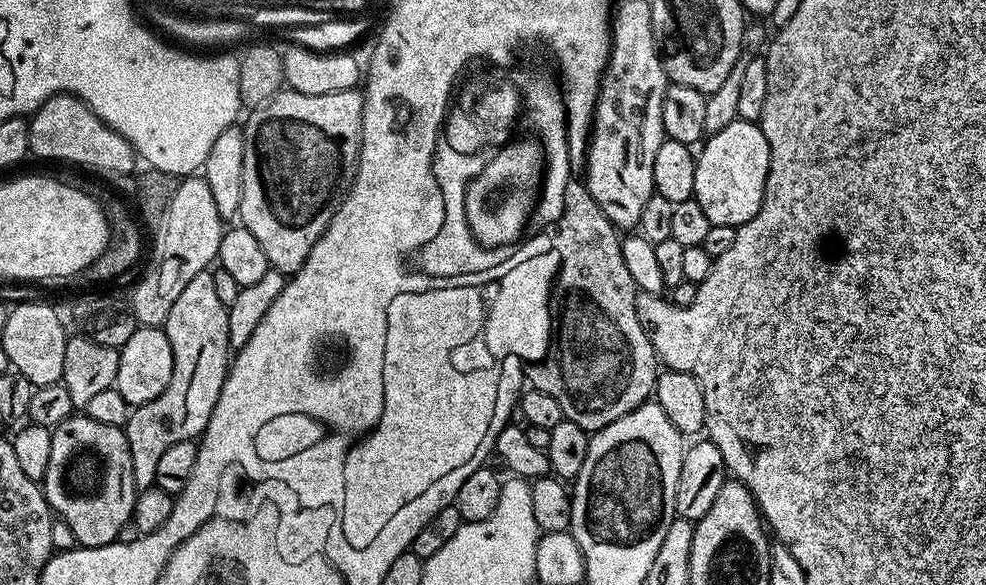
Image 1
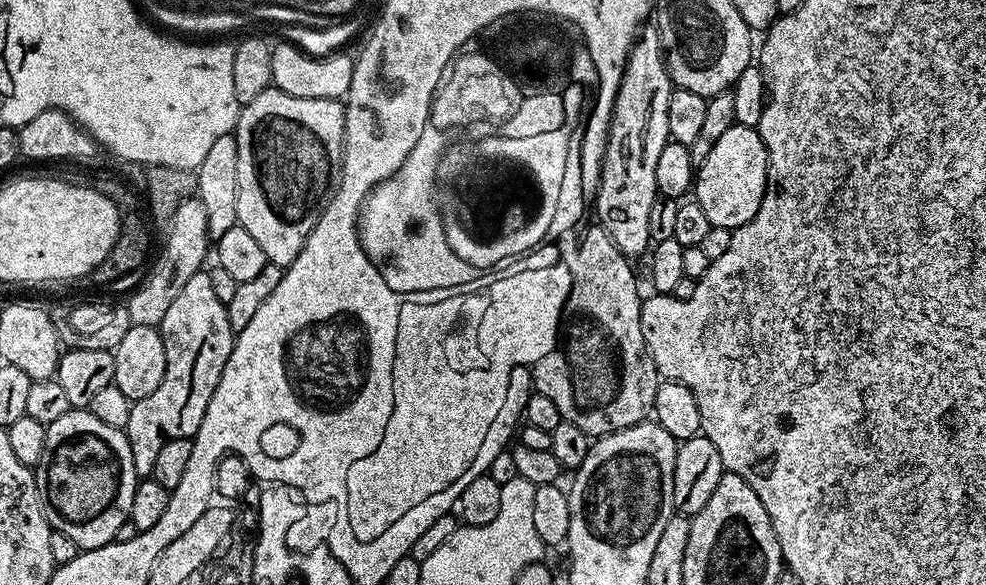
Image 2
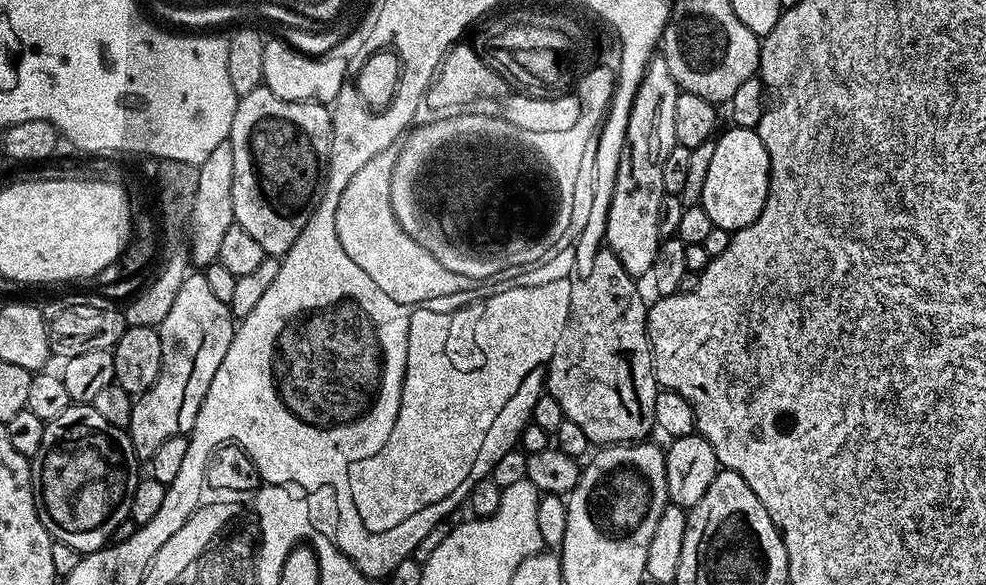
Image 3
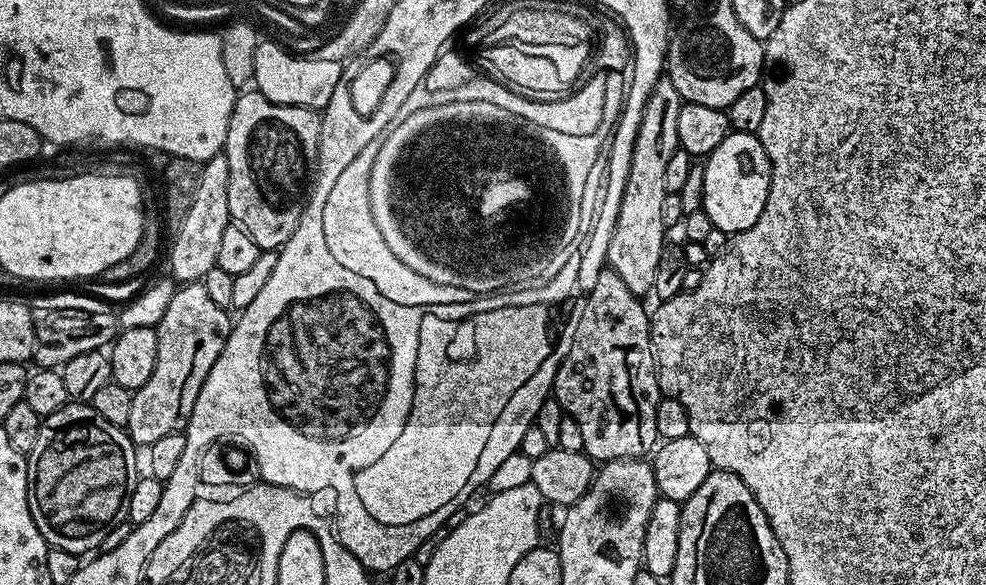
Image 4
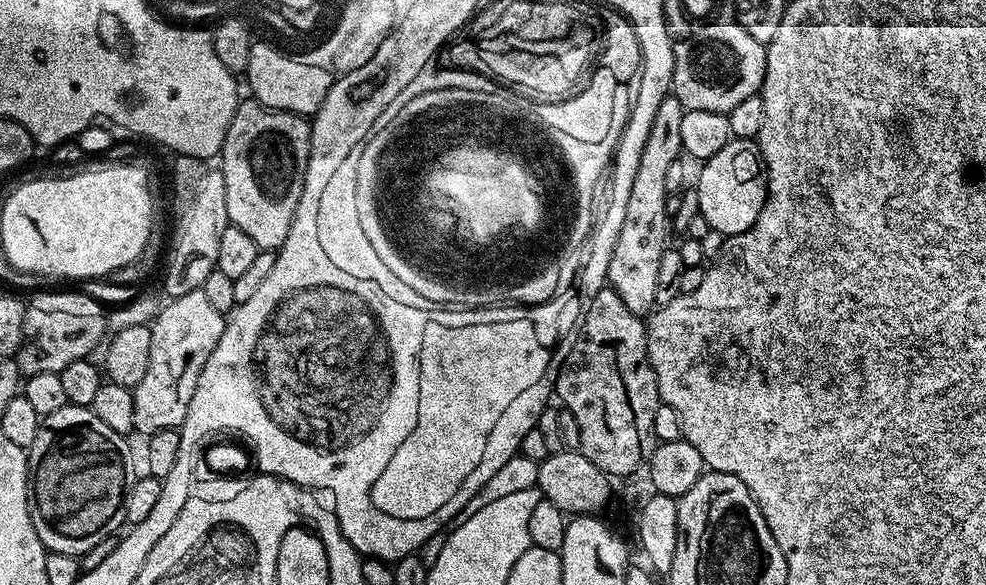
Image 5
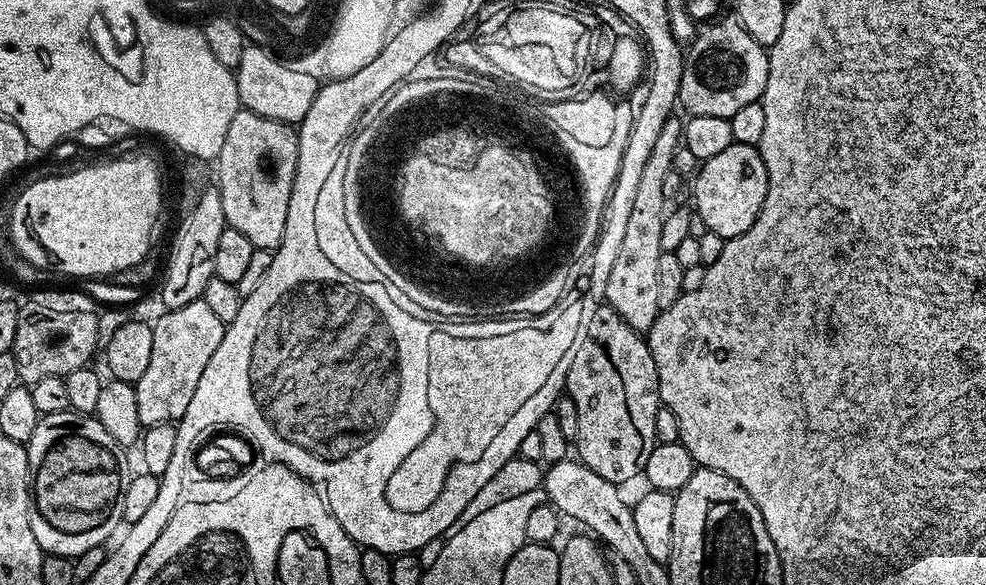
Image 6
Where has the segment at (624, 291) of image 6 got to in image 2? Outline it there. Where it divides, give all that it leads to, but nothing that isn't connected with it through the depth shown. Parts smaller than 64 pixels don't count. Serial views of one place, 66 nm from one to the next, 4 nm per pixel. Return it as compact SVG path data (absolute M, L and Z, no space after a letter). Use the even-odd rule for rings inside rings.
M645 27L633 43L628 53L628 63L624 66L624 77L620 80L620 89L612 105L612 124L608 128L608 145L604 151L604 165L600 171L600 187L594 197L594 208L599 227L608 231L608 236L622 250L622 254L635 258L649 251L653 243L652 211L658 201L658 178L654 178L658 158L662 150L670 142L668 134L668 111L670 110L670 94L673 83L668 77L668 66L664 55L664 46L660 43L660 33L655 27Z

